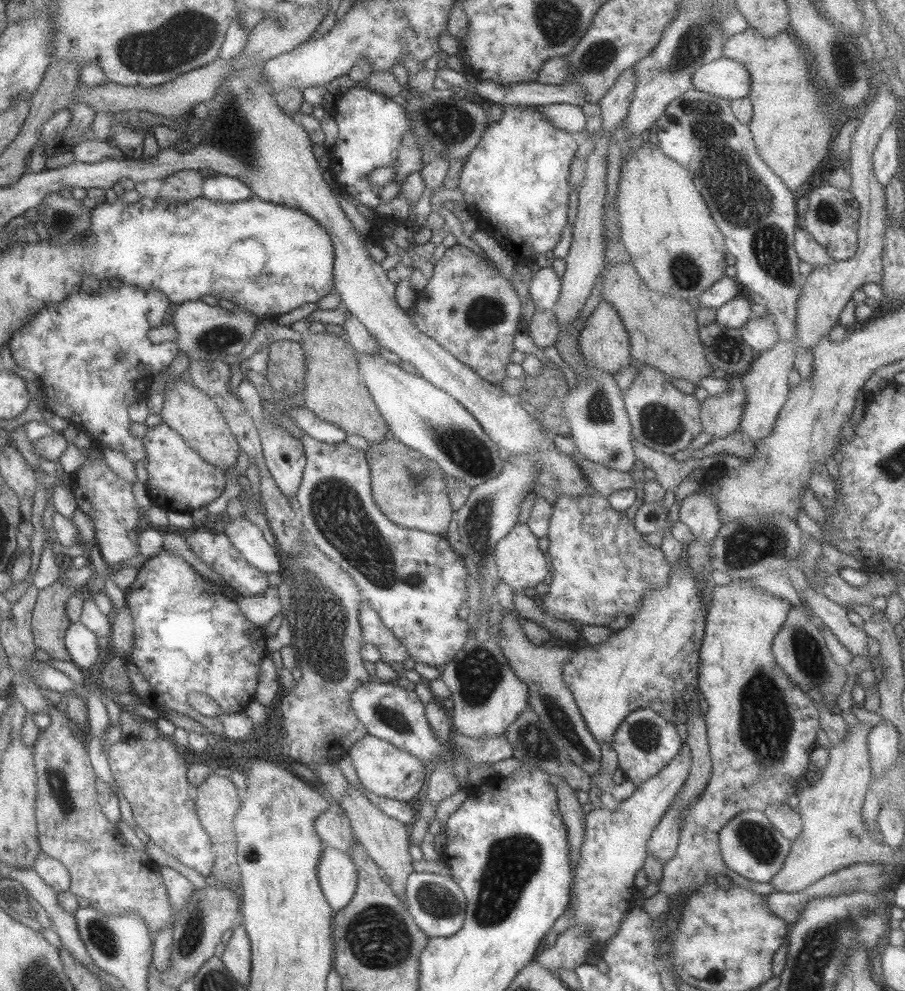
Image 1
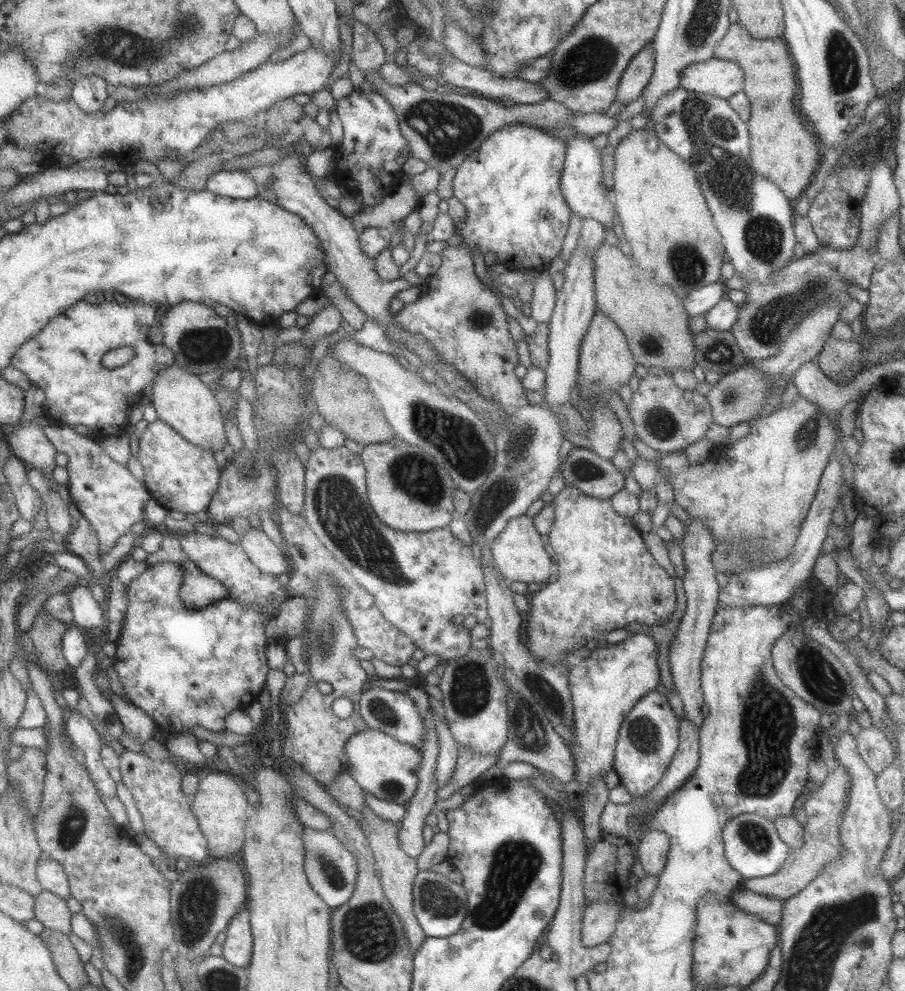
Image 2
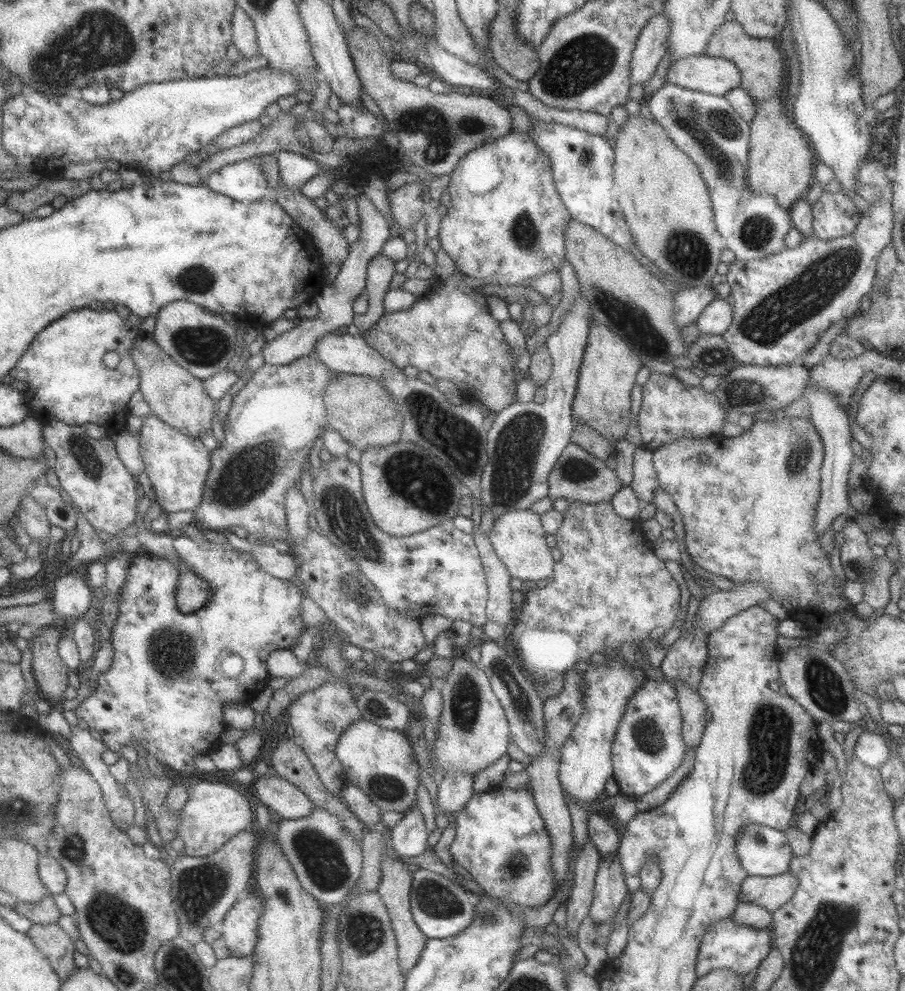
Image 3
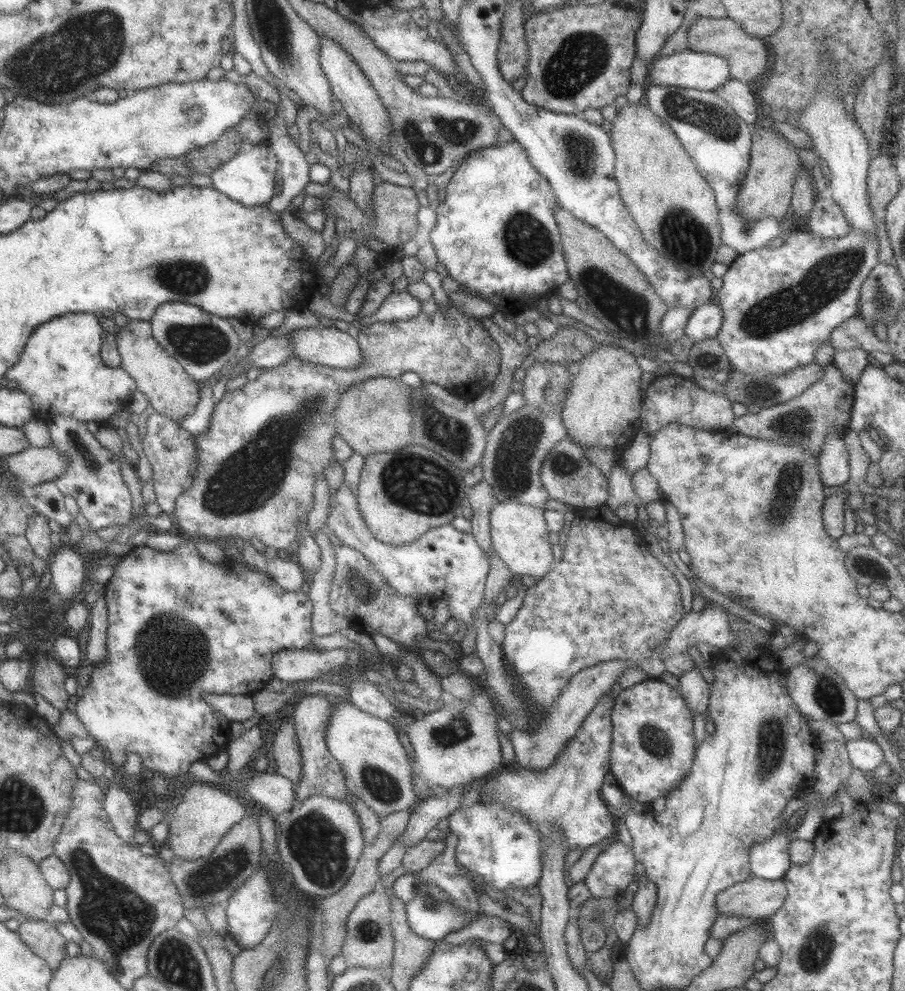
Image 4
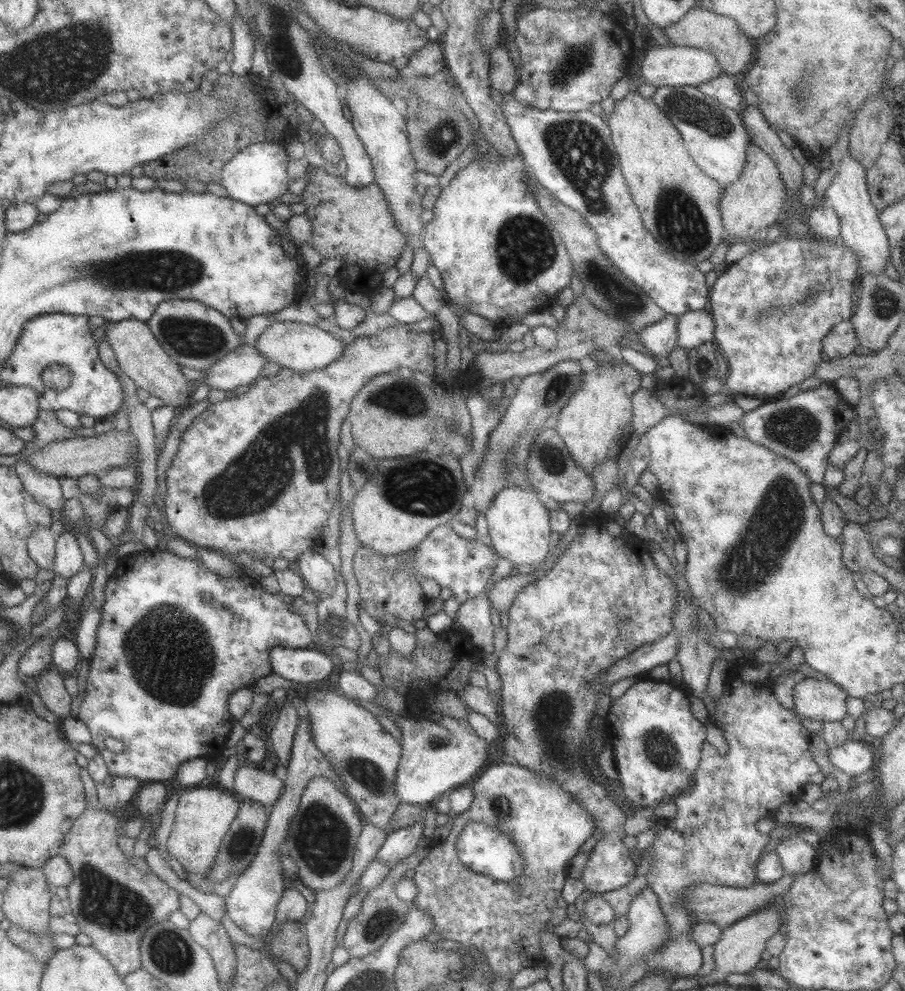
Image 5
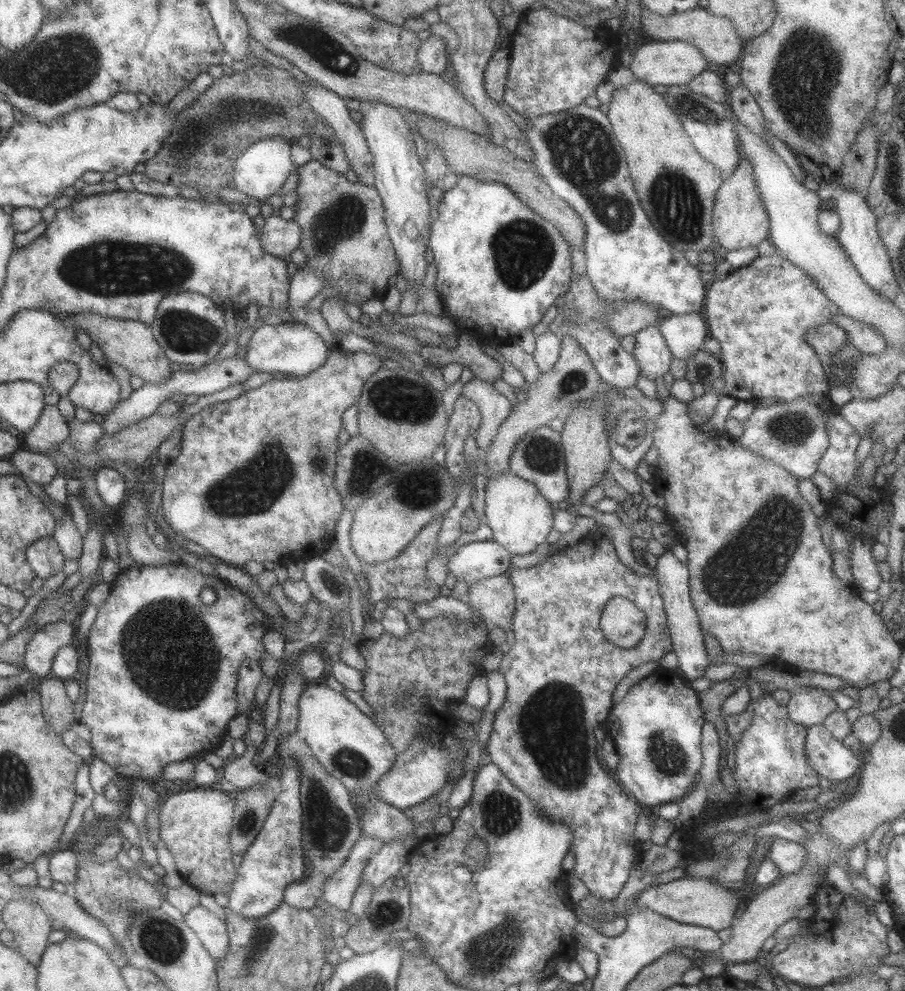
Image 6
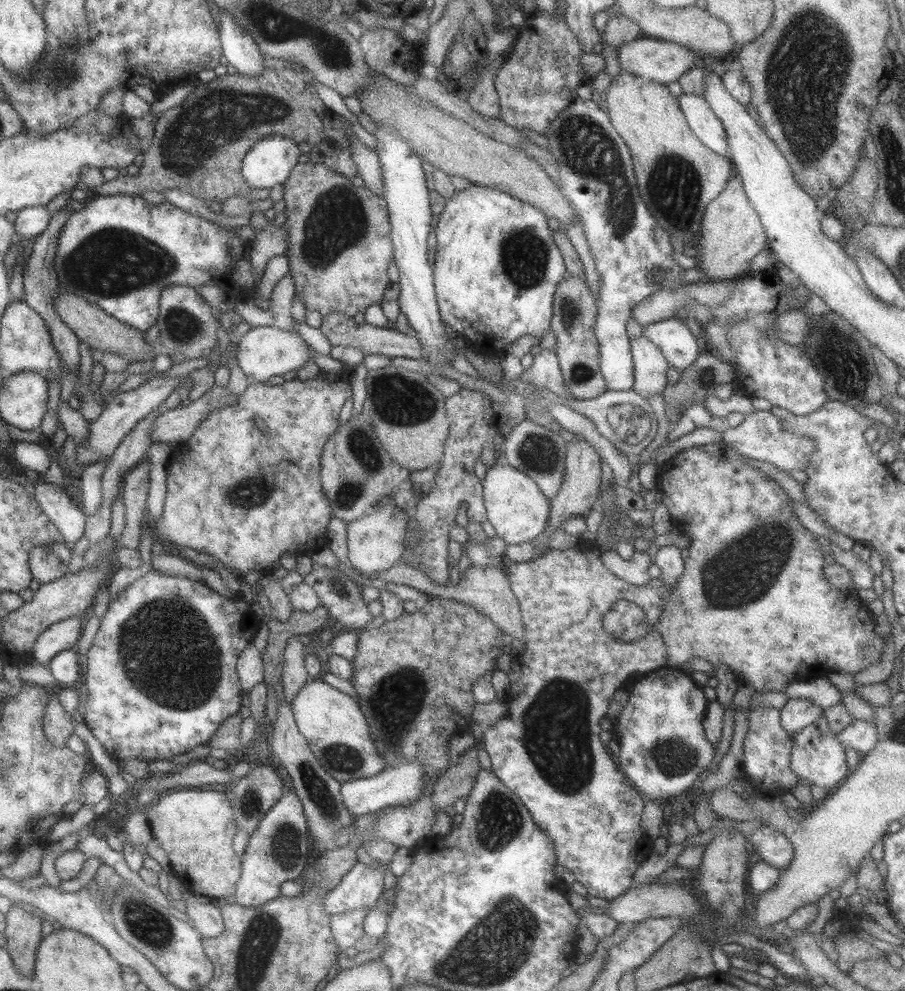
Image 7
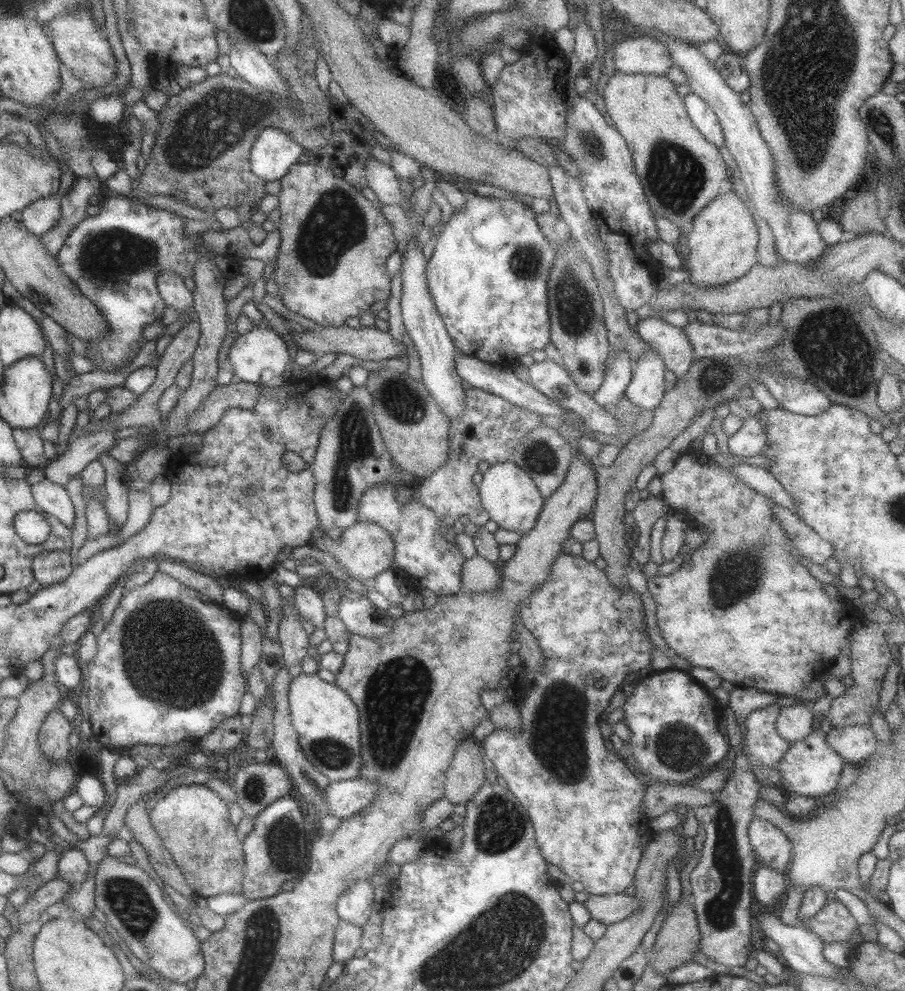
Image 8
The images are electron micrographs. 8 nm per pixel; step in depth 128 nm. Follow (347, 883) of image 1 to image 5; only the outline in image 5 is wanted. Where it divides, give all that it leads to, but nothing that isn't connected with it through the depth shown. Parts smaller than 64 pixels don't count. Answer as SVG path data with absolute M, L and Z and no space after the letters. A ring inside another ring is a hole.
M323 776L311 778L303 789L293 819L289 821L287 837L280 845L281 852L297 865L298 873L294 877L315 892L339 886L351 868L363 824L356 806L335 788L335 782Z

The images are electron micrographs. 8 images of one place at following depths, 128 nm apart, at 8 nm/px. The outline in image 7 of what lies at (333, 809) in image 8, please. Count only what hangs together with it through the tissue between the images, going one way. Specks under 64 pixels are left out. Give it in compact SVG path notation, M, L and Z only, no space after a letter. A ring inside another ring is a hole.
M409 761L397 765L397 767L384 768L383 771L369 776L369 778L359 778L349 780L340 784L339 795L343 800L343 805L349 815L365 815L369 812L376 812L387 807L404 806L417 802L421 797L421 784L423 784L423 768L417 761Z

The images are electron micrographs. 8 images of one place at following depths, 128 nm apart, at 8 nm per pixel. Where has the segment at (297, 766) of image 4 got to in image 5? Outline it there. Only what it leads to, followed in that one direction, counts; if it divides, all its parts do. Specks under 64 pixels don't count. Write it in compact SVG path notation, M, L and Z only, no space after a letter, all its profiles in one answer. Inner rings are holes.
M286 701L279 708L277 720L268 734L273 753L279 759L283 771L291 758L292 738L298 727L298 719L292 701Z

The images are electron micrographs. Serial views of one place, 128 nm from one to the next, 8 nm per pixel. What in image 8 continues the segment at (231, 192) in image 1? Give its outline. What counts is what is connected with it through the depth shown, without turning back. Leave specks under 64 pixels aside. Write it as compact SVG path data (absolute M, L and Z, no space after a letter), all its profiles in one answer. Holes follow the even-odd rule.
M265 127L259 131L253 141L250 150L250 171L265 182L268 180L281 180L288 168L297 162L297 158L302 154L301 150L302 146L297 144L292 136L285 134L277 127Z

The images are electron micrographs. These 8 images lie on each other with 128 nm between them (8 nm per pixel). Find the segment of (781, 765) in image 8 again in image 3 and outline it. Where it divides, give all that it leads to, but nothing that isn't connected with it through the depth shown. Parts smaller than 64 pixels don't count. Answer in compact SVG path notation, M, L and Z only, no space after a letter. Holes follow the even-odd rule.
M864 730L856 739L853 756L857 758L860 765L879 769L888 758L885 736L879 732Z

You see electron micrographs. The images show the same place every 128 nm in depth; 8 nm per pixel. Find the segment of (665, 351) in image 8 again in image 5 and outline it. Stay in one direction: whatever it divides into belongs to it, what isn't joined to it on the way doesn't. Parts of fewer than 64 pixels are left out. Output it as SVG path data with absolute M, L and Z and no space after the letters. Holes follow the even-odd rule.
M707 309L677 315L675 333L677 333L676 347L689 352L714 339L713 318Z

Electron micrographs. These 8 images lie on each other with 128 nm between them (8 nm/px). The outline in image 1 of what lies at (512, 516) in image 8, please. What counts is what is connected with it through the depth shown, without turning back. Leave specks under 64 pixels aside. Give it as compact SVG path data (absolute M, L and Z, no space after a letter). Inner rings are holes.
M515 523L513 528L496 542L494 556L498 576L513 592L521 592L524 588L545 582L548 564L543 552L537 546L537 539L525 523Z

